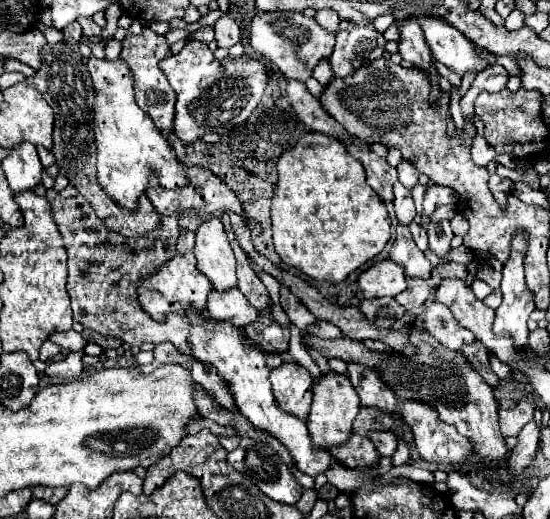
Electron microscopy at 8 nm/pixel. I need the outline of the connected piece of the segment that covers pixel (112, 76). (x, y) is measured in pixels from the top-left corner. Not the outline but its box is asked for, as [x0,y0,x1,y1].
[87,58,189,212]

